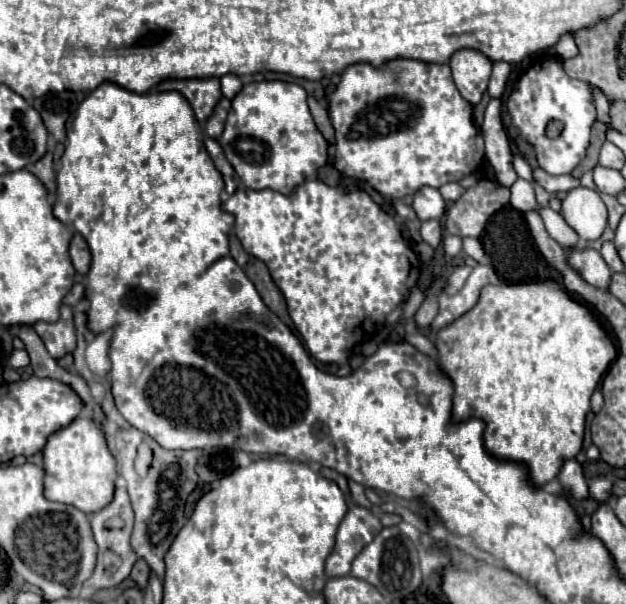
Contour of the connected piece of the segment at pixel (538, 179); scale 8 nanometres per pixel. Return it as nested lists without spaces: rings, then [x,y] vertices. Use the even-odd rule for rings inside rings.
[[[536,167],[532,171],[532,179],[534,183],[538,183],[540,187],[544,187],[548,193],[562,193],[562,191],[570,191],[574,187],[578,187],[578,179],[570,177],[570,175],[560,175],[560,177],[554,177],[554,175],[548,175],[546,171],[542,171],[540,167]]]

